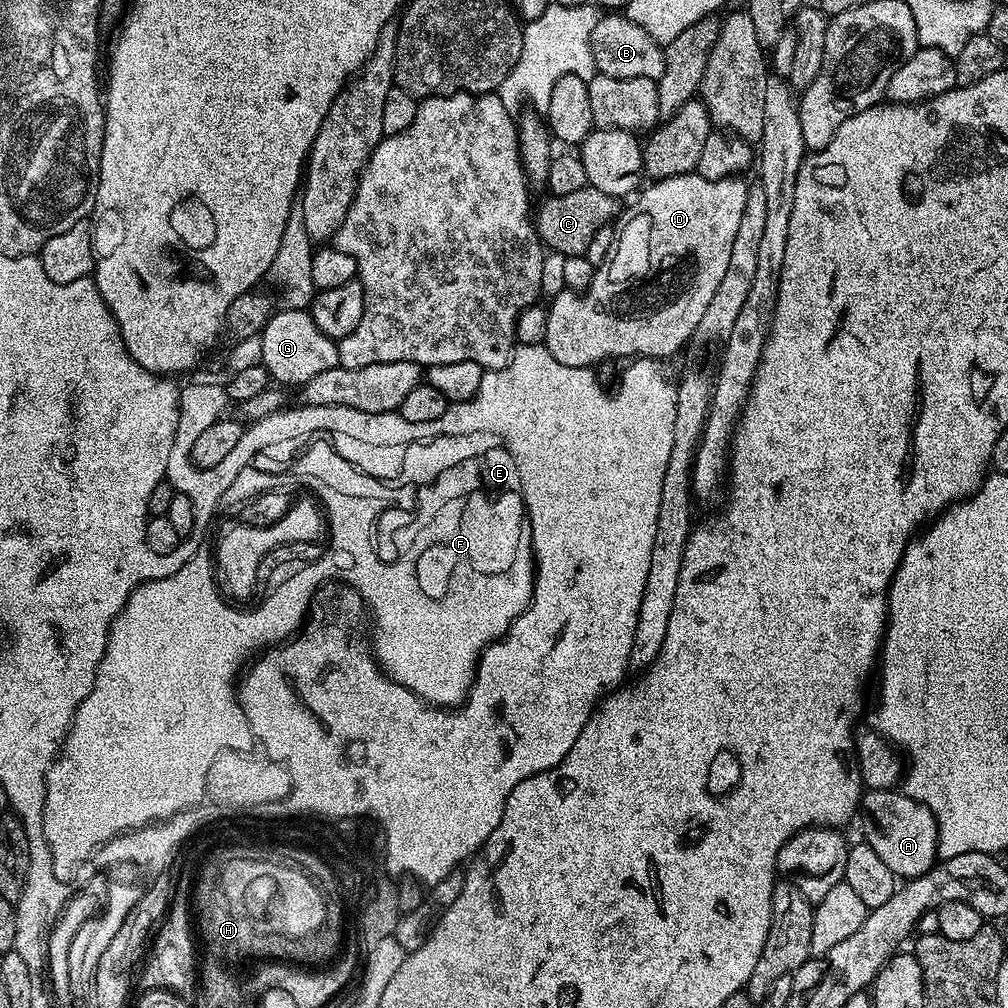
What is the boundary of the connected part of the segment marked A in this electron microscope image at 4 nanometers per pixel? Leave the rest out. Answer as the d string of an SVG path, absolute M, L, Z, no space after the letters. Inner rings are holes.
M868 790L860 798L860 806L858 809L858 821L864 827L863 843L870 846L870 850L874 850L874 854L878 854L878 858L882 858L882 862L886 862L886 866L890 866L890 870L897 878L915 878L926 874L937 863L938 857L936 847L938 846L938 832L936 819L934 814L926 806L922 806L922 802L918 802L914 798L905 796L903 791L889 790Z

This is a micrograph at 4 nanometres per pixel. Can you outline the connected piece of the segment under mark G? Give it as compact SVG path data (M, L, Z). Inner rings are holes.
M287 306L281 308L281 312L280 309L273 311L258 337L258 347L262 350L260 363L268 371L269 377L280 386L302 386L325 370L339 368L337 341L318 330L311 311Z

